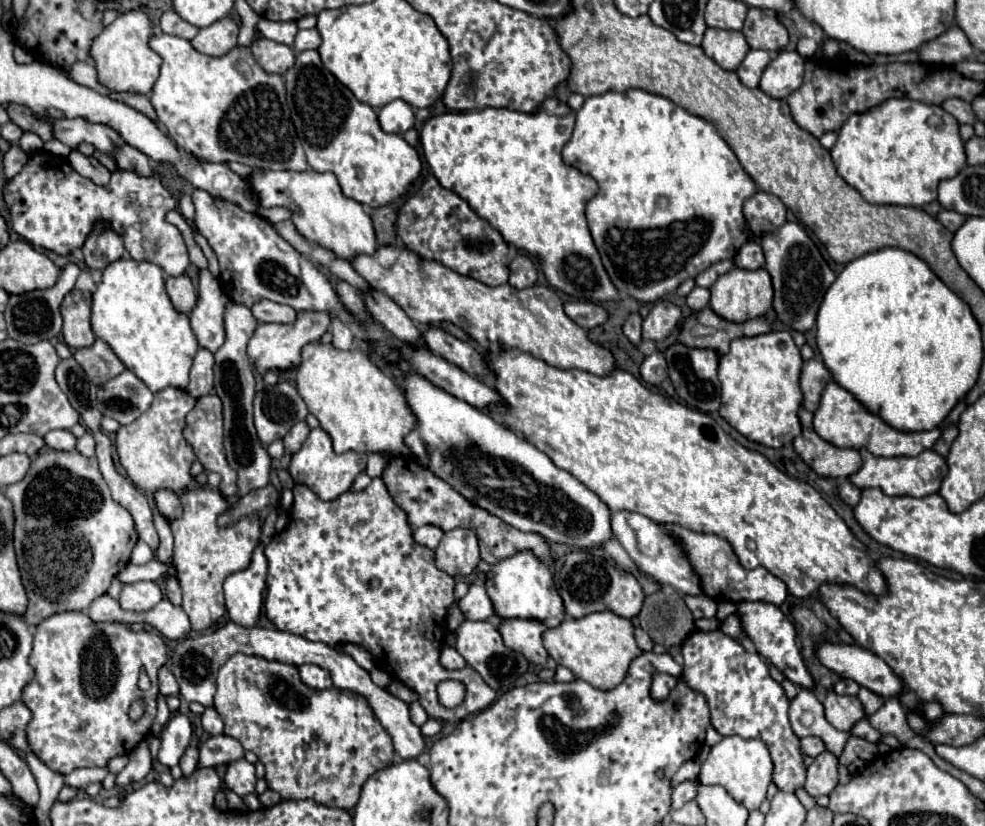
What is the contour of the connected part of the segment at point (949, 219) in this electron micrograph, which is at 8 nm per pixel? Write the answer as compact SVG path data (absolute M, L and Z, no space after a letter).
M941 211L939 213L939 221L949 229L949 231L957 231L961 225L963 225L963 221L965 221L965 217L963 215L959 215L959 213L955 213L955 211Z

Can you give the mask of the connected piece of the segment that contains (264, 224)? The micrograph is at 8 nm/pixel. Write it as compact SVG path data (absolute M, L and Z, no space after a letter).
M201 189L193 191L193 203L195 203L195 227L215 251L221 267L221 283L233 301L251 307L259 299L269 299L275 303L289 305L295 311L337 309L341 321L359 323L353 315L349 315L343 309L337 293L329 283L325 285L325 289L315 291L315 295L307 287L303 287L301 265L299 265L301 255L275 231L275 227L267 219L259 217L257 213L247 213L229 201L215 199Z

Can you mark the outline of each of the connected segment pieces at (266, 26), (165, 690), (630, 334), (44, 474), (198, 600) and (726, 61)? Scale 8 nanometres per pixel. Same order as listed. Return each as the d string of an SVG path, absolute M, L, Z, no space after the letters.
M261 19L257 29L261 31L263 37L277 41L277 43L283 43L283 45L289 45L289 47L293 47L293 39L297 35L297 23L295 21L275 23L275 21L269 21L269 19Z
M163 667L163 669L159 671L159 693L161 693L165 699L179 695L177 681L175 681L173 673L171 673L167 667Z
M631 313L625 323L623 323L623 335L633 343L639 345L641 343L641 315L639 313Z
M47 449L33 459L23 481L5 489L5 495L15 507L15 551L29 599L23 613L27 625L35 627L61 611L89 611L89 605L107 593L111 579L129 563L131 549L137 543L133 517L111 499L107 483L97 469L97 459L83 457L77 451Z
M185 489L179 499L183 505L183 515L171 521L171 533L175 537L171 563L177 571L177 581L183 591L181 607L191 619L191 629L203 631L225 615L223 581L231 573L247 569L247 565L251 563L251 553L259 545L261 523L257 517L246 517L233 526L219 527L217 517L228 509L229 503L218 489Z
M707 29L701 47L717 65L727 71L735 71L749 51L743 33L727 29Z

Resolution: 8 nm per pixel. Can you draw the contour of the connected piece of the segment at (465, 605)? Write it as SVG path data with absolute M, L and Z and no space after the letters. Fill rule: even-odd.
M469 585L467 595L459 599L457 605L459 609L463 609L463 615L469 621L483 621L495 613L493 603L483 585Z

